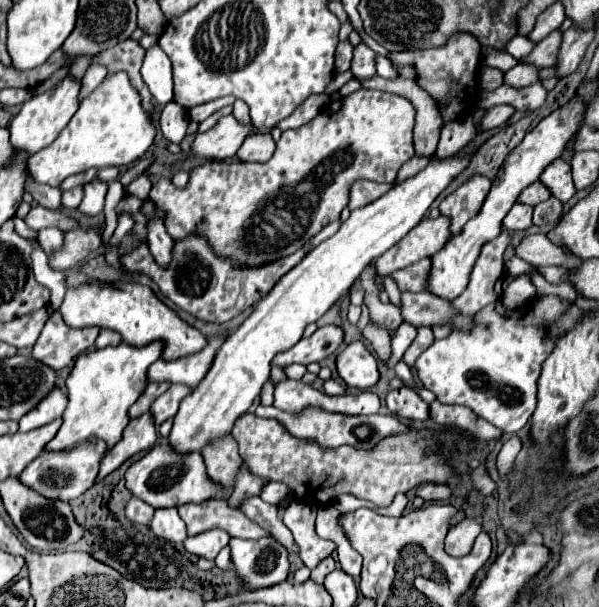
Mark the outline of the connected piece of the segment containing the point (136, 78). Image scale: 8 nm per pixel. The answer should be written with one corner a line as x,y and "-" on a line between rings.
126,40
122,44
116,44
114,48
102,50
92,58
92,64
102,64
106,66
108,74
114,72
126,72
130,78
130,84
138,90
138,94
142,96
142,106
144,110
152,116
154,114
154,106
152,106
152,94
148,92
148,86
142,80
140,68
144,62
146,50
140,46
138,40

